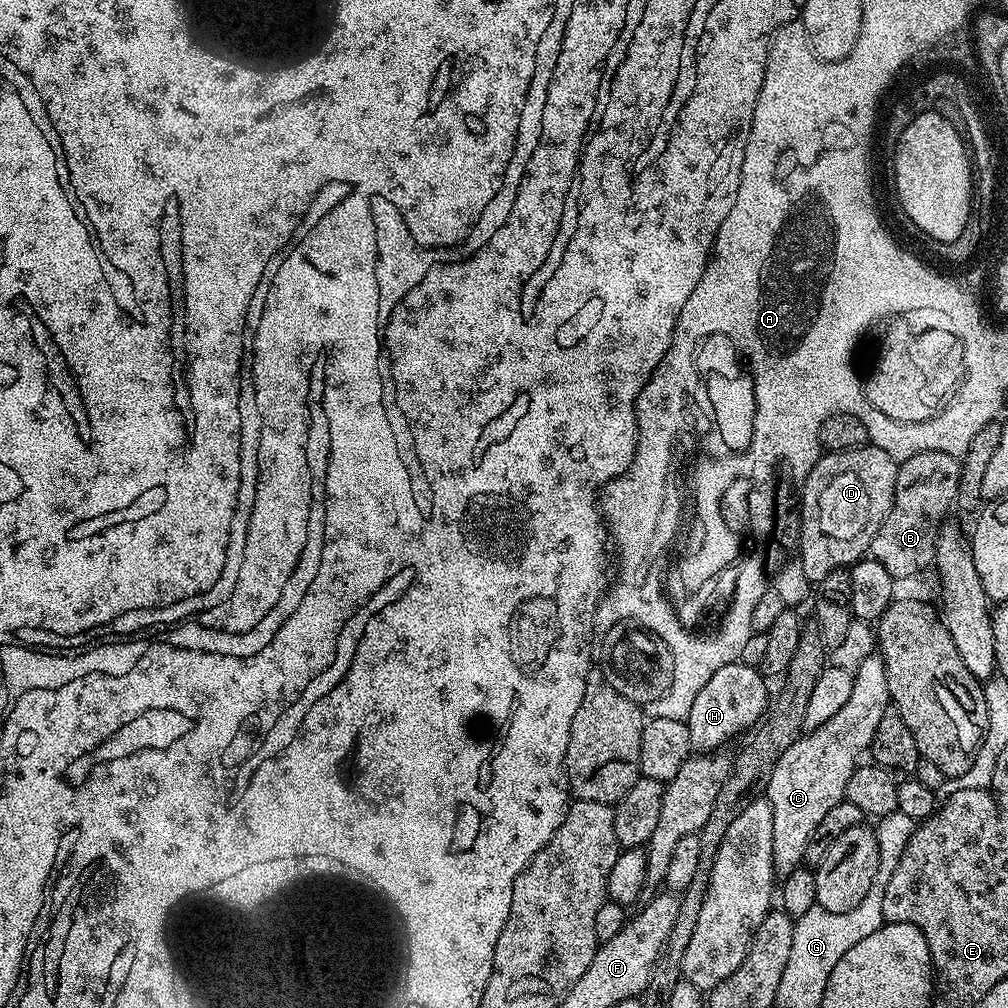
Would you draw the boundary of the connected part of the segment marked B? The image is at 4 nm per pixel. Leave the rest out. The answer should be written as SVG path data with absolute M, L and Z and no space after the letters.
M938 450L914 454L914 458L899 461L896 470L896 493L890 510L874 534L871 559L882 562L897 581L916 576L933 567L940 526L945 523L948 507L956 503L960 481L960 460Z

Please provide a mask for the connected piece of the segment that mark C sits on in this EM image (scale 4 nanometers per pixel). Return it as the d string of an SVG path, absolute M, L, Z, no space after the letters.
M873 654L854 670L854 690L850 690L846 706L842 706L830 722L822 722L822 726L801 734L794 746L778 758L766 793L770 814L774 816L772 857L777 877L794 874L794 870L805 863L804 855L816 836L818 822L846 799L844 791L858 766L856 755L871 749L878 722L882 722L889 711L888 668L882 655Z

